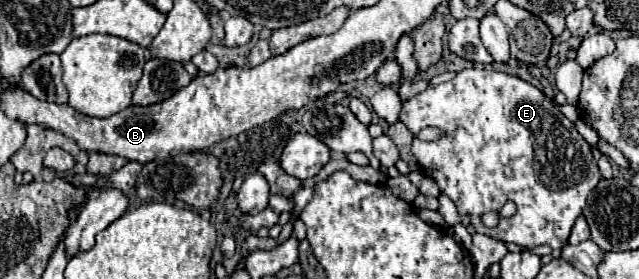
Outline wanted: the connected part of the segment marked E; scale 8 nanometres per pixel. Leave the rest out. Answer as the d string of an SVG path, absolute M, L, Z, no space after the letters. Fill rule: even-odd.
M476 68L462 70L450 82L426 88L404 102L400 122L414 134L412 154L424 174L434 178L440 192L456 204L460 214L472 216L474 230L502 242L518 244L526 250L542 244L548 244L554 250L566 246L574 220L582 214L588 194L602 178L592 158L590 144L578 134L574 124L556 108L556 104L550 102L536 86L504 72ZM426 126L438 126L444 130L444 136L438 142L424 142L416 138L416 134ZM508 200L516 204L516 214L500 220L496 228L486 228L480 222L480 216L488 210L500 210Z

